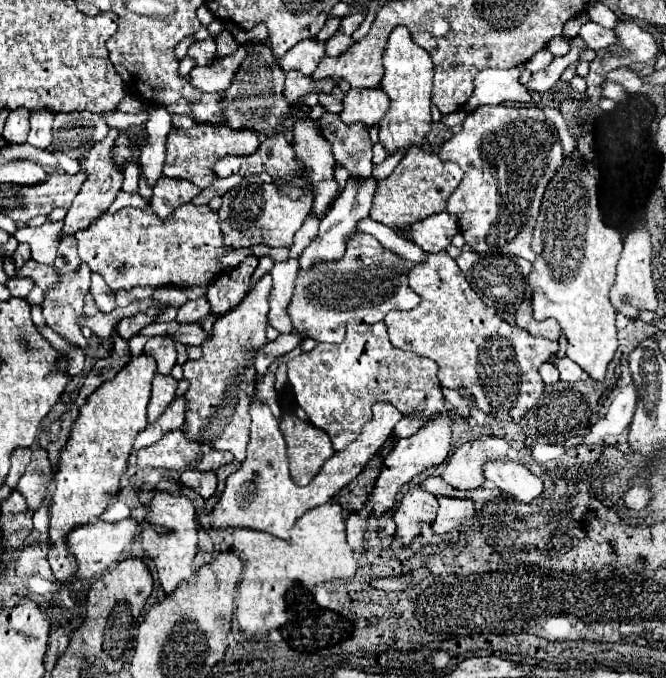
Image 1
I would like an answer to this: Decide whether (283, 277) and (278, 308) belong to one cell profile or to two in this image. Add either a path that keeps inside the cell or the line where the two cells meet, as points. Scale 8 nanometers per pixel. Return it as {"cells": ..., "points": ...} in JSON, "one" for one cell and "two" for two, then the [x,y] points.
{"cells":"one","points":[[280,293]]}

